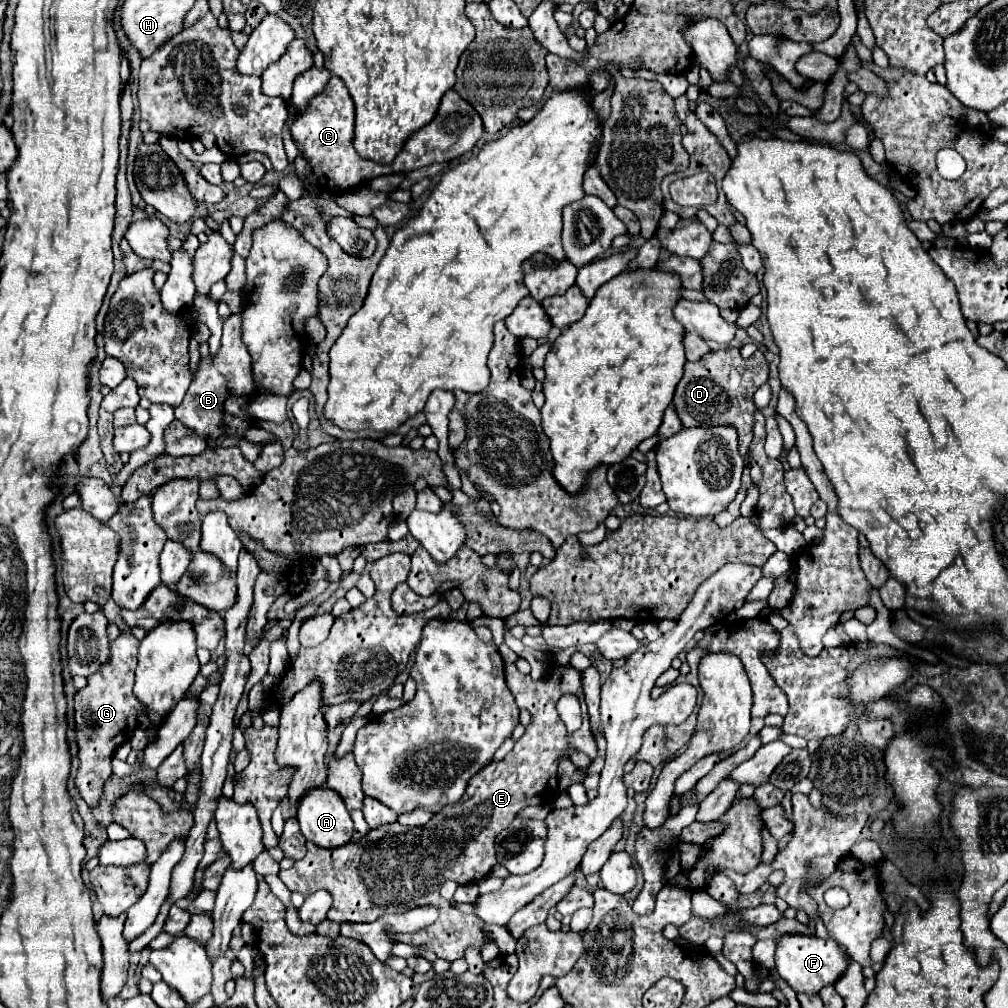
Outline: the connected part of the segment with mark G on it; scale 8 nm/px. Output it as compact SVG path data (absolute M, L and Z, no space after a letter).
M120 634L114 642L110 642L110 660L100 666L100 670L88 676L88 684L76 692L74 698L74 730L76 730L76 744L78 744L78 774L74 784L80 796L86 800L88 806L96 806L102 794L104 782L112 774L112 758L118 746L130 742L136 726L138 716L146 714L142 702L134 696L134 670L138 662L138 648L140 640L134 634Z

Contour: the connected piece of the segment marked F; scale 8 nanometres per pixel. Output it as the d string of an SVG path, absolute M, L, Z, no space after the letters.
M784 934L776 940L776 970L796 992L816 994L822 986L834 984L844 968L846 960L838 944L826 944L818 936L804 934Z

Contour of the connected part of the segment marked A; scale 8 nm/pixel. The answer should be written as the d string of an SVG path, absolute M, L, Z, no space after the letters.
M326 786L308 790L308 794L304 794L304 798L300 798L300 802L296 804L296 820L300 822L300 830L306 836L306 840L310 840L322 848L338 848L342 844L350 842L352 832L354 832L352 818L344 806L344 800L340 798L340 794L336 794L334 790L328 790Z

